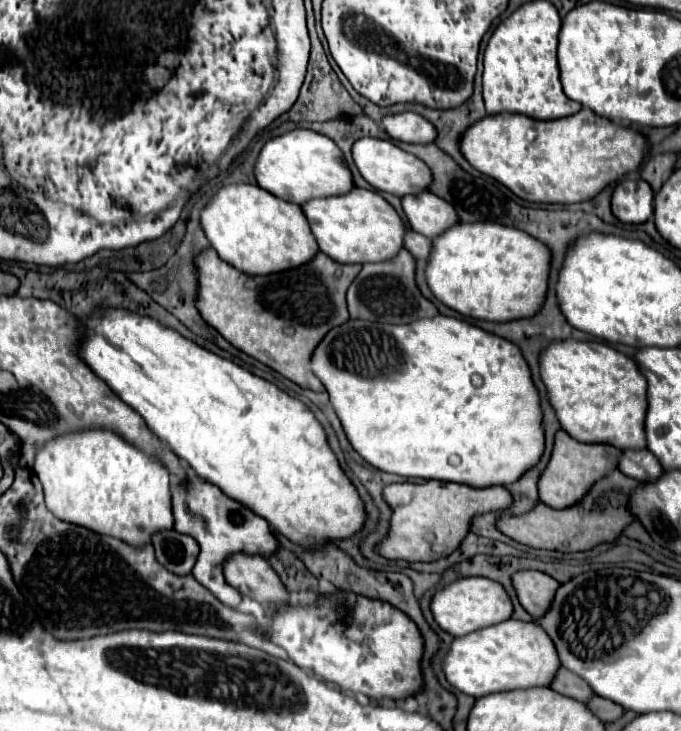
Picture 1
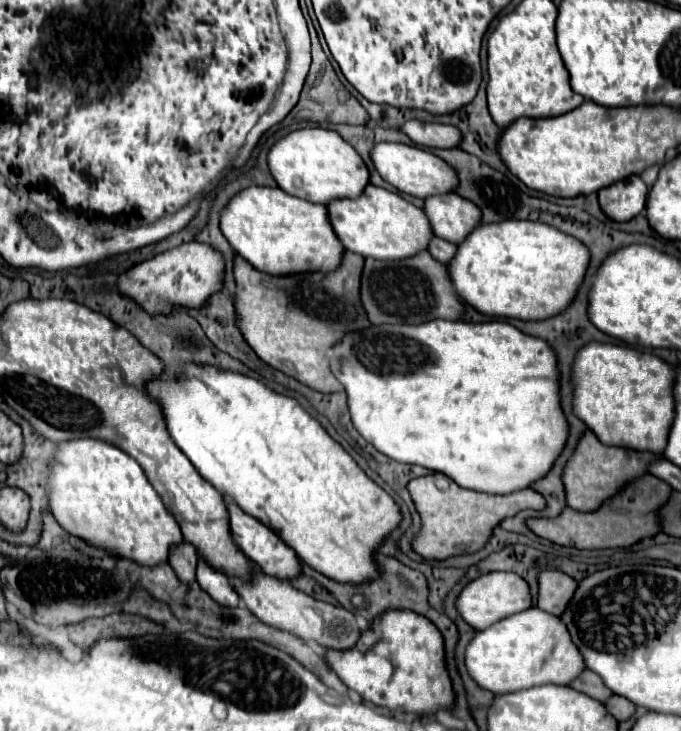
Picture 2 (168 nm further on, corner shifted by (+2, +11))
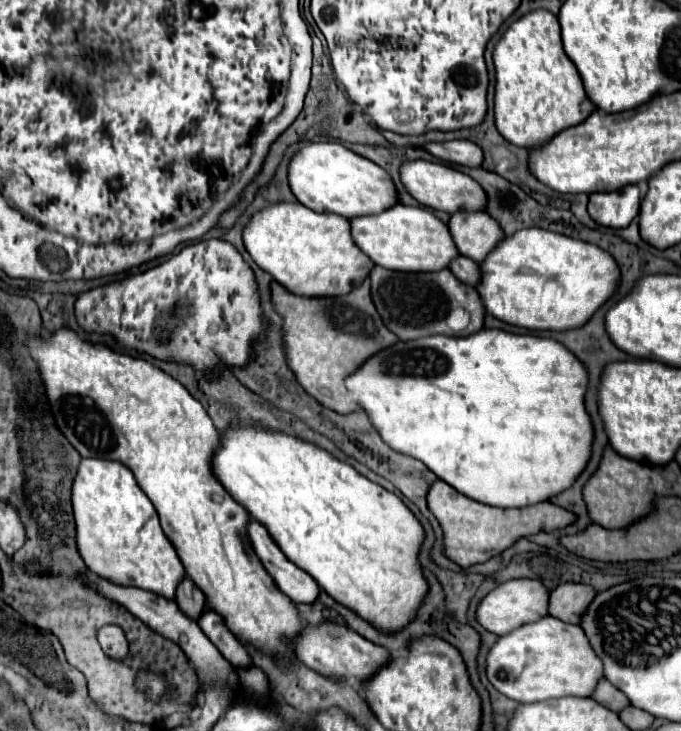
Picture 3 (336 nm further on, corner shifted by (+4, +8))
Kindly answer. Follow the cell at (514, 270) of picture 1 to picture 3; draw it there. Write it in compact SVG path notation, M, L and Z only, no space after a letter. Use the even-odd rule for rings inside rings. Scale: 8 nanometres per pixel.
M536 227L522 229L500 241L480 263L480 271L482 283L476 289L486 311L500 321L534 331L582 327L616 293L620 283L620 267L608 251Z

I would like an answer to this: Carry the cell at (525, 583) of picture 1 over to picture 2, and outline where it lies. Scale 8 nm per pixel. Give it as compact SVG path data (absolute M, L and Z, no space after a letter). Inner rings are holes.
M542 570L538 574L538 608L560 616L576 590L576 580L558 570Z

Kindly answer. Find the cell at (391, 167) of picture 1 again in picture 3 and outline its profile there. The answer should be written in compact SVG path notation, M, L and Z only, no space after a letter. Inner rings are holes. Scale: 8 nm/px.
M408 161L400 169L402 183L406 189L416 197L422 205L430 209L438 209L444 213L454 213L454 211L484 211L486 209L486 193L474 179L466 173L460 173L452 167L440 165L440 163L430 163L430 161Z

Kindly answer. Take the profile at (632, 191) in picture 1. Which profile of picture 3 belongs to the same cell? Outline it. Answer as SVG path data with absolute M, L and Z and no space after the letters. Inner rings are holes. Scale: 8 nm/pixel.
M626 185L612 193L592 193L588 201L590 217L604 227L624 229L640 211L640 191L636 185Z

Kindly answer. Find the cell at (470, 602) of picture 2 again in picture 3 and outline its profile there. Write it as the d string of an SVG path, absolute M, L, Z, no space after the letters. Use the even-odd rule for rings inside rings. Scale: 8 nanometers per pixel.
M538 579L506 581L506 583L498 585L494 591L490 591L484 597L484 601L478 605L478 621L484 629L488 629L496 635L506 635L530 621L534 623L534 621L546 617L548 615L548 611L546 611L548 599L550 599L550 591Z

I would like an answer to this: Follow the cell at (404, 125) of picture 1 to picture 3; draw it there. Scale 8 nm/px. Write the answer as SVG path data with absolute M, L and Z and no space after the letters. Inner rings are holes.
M446 141L446 143L430 143L426 149L442 159L464 167L480 167L482 165L482 149L470 141Z

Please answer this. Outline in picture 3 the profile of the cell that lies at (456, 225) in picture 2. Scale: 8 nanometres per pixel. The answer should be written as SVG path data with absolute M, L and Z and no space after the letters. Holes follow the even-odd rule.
M484 211L454 213L448 227L460 255L466 255L476 263L482 263L482 259L506 237L502 227L498 227L498 223Z

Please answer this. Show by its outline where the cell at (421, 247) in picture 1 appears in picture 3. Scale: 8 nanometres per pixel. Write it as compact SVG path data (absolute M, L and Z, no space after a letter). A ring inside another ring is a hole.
M458 257L458 259L454 259L452 261L452 265L450 265L450 271L462 281L462 283L466 283L466 285L470 285L470 287L476 287L478 283L480 283L480 271L478 271L478 263L474 263L472 259L468 259L468 257Z

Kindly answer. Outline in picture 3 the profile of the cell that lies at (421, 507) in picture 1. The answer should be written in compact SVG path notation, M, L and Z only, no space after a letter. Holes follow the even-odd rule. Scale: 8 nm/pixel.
M436 481L434 487L430 487L428 507L436 515L436 519L440 521L440 525L444 529L446 555L464 569L500 555L502 551L512 547L522 537L530 537L538 531L562 529L576 521L574 513L570 513L550 501L522 507L522 509L498 509L498 507L490 507L484 503L472 501L470 497L458 493L454 487L450 487L444 481Z

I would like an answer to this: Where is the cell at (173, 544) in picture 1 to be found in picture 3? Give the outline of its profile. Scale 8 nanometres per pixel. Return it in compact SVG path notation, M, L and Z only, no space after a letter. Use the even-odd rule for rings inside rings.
M184 579L176 591L176 603L180 611L184 611L184 615L198 621L198 615L202 615L204 611L206 599L204 599L204 593L190 579Z

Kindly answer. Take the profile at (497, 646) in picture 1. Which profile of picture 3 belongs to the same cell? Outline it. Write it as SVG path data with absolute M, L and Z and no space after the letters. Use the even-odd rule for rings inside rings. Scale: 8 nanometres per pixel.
M544 617L536 623L528 623L524 627L518 627L510 635L502 635L496 645L488 653L488 665L486 665L488 681L506 697L518 701L518 703L534 703L534 701L546 701L546 699L560 699L560 697L590 697L590 691L594 689L594 683L602 679L602 661L598 655L594 655L594 649L590 647L590 641L586 639L586 633L580 625L562 623L554 617Z

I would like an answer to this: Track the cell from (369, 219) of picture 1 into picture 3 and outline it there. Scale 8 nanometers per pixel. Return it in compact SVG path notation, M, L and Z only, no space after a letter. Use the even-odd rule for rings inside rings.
M394 205L380 215L350 219L352 237L356 245L376 263L386 269L396 271L440 271L448 269L450 259L458 255L454 247L454 239L450 239L450 231L446 231L446 223L434 217L428 209Z

